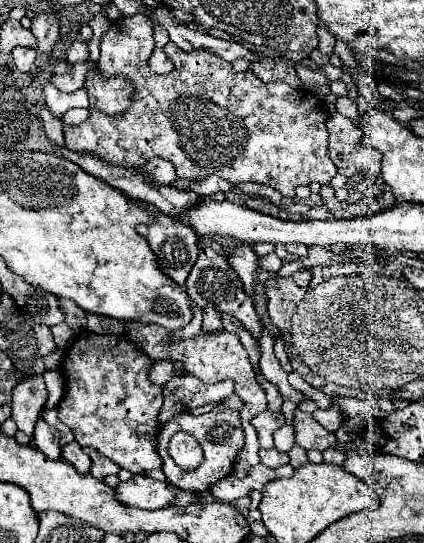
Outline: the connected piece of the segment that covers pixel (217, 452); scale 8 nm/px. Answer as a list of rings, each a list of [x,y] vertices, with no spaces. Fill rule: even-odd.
[[[222,408],[222,410],[214,410],[214,412],[208,412],[208,414],[202,414],[202,416],[194,416],[194,414],[180,414],[176,418],[172,418],[162,430],[160,430],[160,444],[158,444],[158,450],[160,450],[160,456],[164,460],[164,474],[168,482],[172,482],[174,486],[180,486],[184,490],[196,490],[197,493],[207,491],[214,482],[222,480],[224,476],[228,476],[232,472],[232,464],[236,460],[236,454],[244,448],[244,428],[240,424],[240,414],[238,410],[230,410],[230,408]],[[174,432],[186,432],[186,434],[192,434],[202,450],[204,450],[204,462],[198,466],[198,470],[182,470],[178,468],[175,462],[170,460],[168,456],[168,442],[172,438]]]

